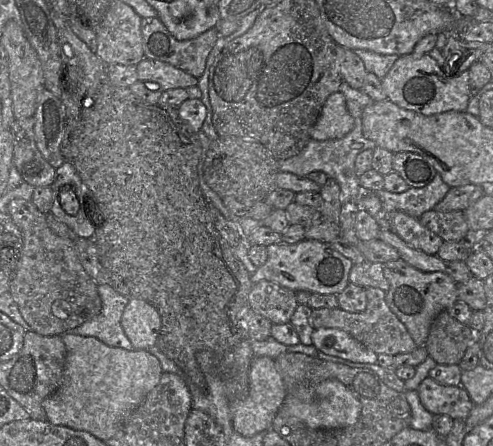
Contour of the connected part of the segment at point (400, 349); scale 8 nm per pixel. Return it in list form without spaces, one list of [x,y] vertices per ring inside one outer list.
[[[365,288],[367,306],[364,311],[352,313],[341,308],[314,308],[310,315],[310,323],[315,328],[336,328],[340,329],[376,354],[389,354],[395,356],[401,353],[410,353],[417,348],[414,340],[409,334],[405,325],[390,310],[386,303],[386,294],[380,288]]]

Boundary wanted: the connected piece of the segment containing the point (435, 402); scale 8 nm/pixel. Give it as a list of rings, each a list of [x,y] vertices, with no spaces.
[[[430,376],[419,385],[422,405],[433,415],[445,414],[454,419],[465,419],[475,405],[462,385],[442,385]]]

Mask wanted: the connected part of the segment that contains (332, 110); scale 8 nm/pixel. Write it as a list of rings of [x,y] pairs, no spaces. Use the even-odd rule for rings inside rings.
[[[339,91],[327,98],[310,135],[317,141],[341,139],[353,127],[354,119],[348,112],[344,94]]]

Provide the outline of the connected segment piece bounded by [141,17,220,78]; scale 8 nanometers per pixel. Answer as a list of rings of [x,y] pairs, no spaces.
[[[158,17],[142,18],[141,28],[144,40],[144,55],[146,58],[166,62],[197,78],[203,75],[208,56],[220,37],[217,28],[211,28],[196,38],[181,41],[168,31]]]

